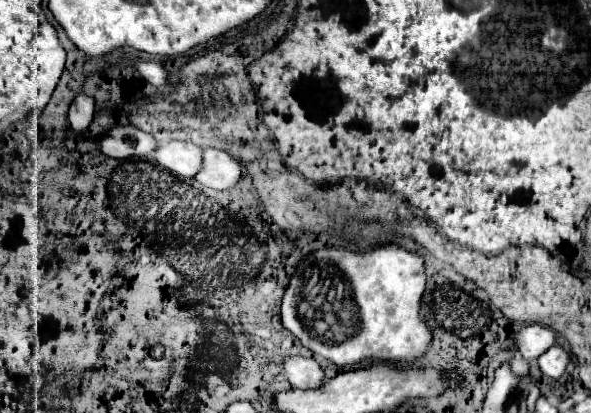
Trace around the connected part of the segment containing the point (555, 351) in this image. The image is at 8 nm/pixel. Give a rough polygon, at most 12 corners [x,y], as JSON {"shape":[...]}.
{"shape":[[551,347],[537,359],[543,375],[559,379],[569,365],[569,353]]}

